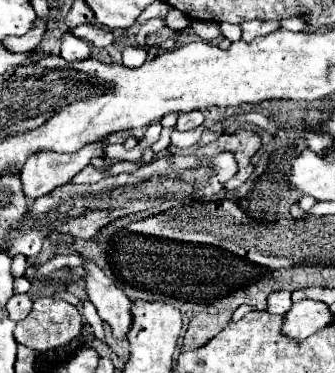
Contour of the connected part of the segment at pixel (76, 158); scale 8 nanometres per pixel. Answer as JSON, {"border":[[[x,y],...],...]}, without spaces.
{"border":[[[104,141],[90,143],[82,147],[76,153],[70,155],[54,155],[54,153],[42,153],[42,155],[32,155],[26,161],[26,167],[22,169],[22,185],[24,185],[24,195],[28,199],[38,199],[52,189],[66,185],[72,181],[72,177],[82,171],[92,157],[102,155]]]}

